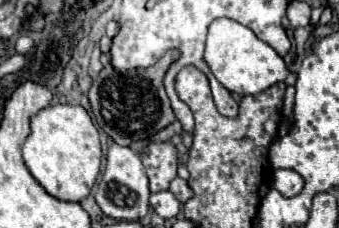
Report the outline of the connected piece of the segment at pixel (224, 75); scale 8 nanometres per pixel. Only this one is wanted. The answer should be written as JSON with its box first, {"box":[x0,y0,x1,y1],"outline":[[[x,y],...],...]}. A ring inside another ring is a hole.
{"box":[205,18,289,94],"outline":[[[217,18],[209,26],[209,36],[205,44],[205,62],[213,72],[213,76],[229,92],[237,94],[259,94],[269,86],[283,82],[289,74],[283,58],[269,44],[261,42],[247,26],[231,18]]]}

